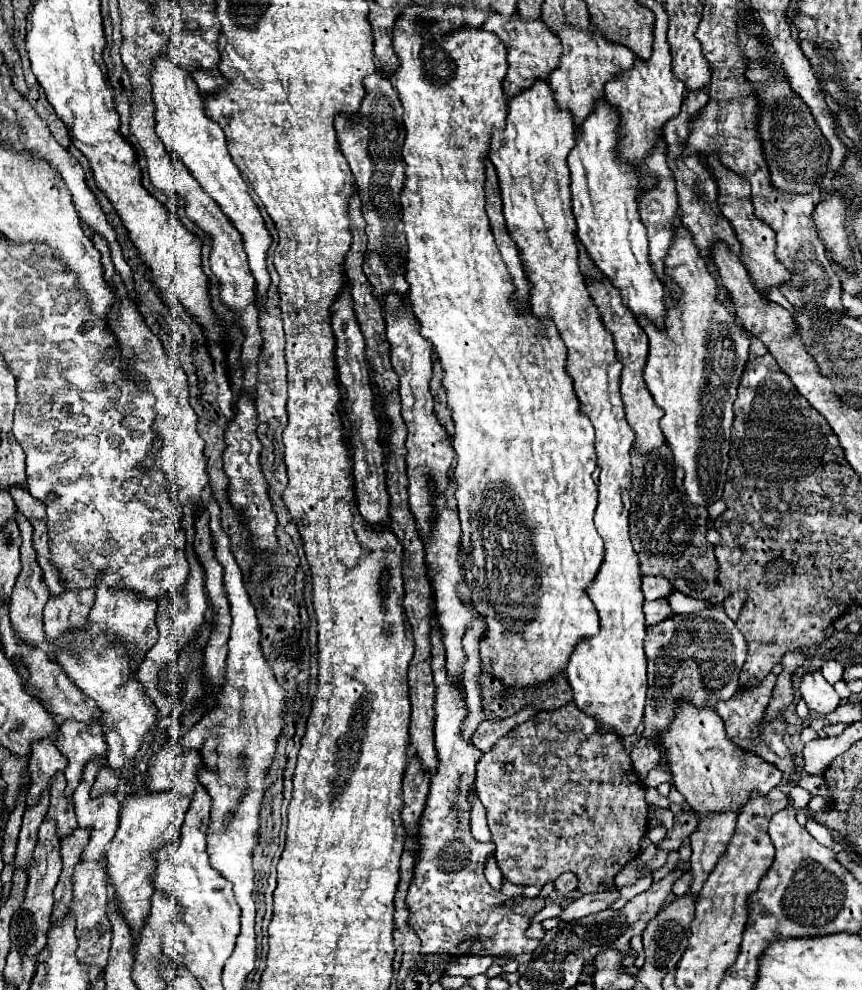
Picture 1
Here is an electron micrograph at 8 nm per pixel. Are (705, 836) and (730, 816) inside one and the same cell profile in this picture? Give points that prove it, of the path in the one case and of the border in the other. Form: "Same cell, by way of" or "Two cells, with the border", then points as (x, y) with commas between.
Same cell, by way of (717, 829)

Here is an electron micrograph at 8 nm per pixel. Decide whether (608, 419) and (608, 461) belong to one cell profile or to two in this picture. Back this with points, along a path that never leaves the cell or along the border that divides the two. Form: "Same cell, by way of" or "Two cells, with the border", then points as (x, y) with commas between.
Same cell, by way of (609, 458)

